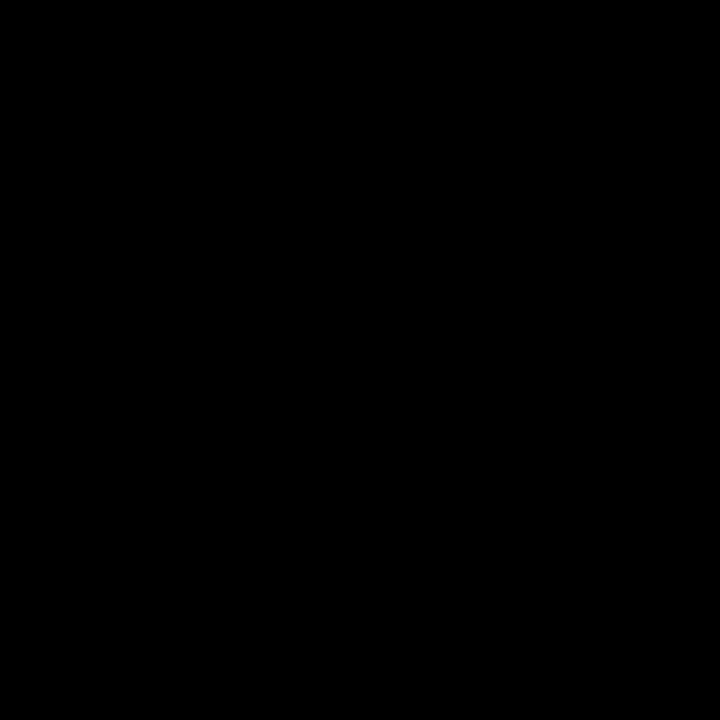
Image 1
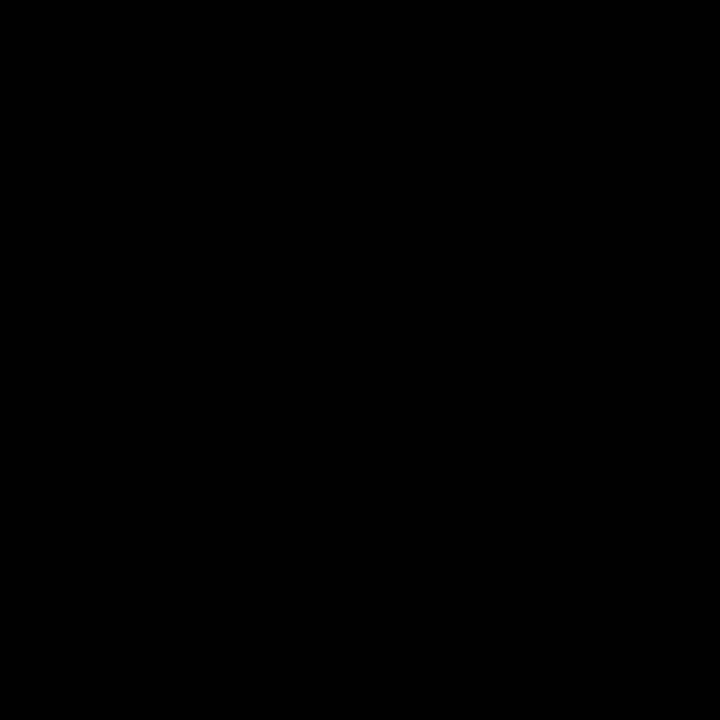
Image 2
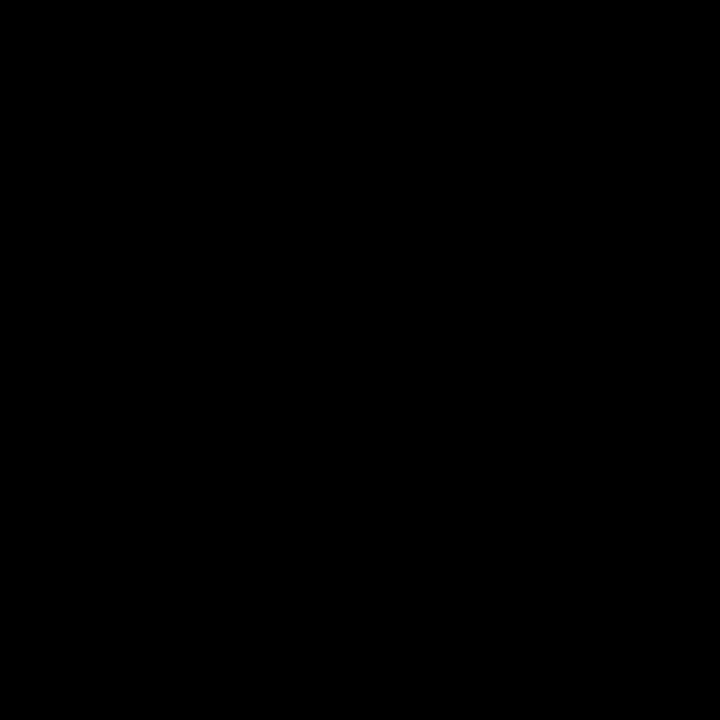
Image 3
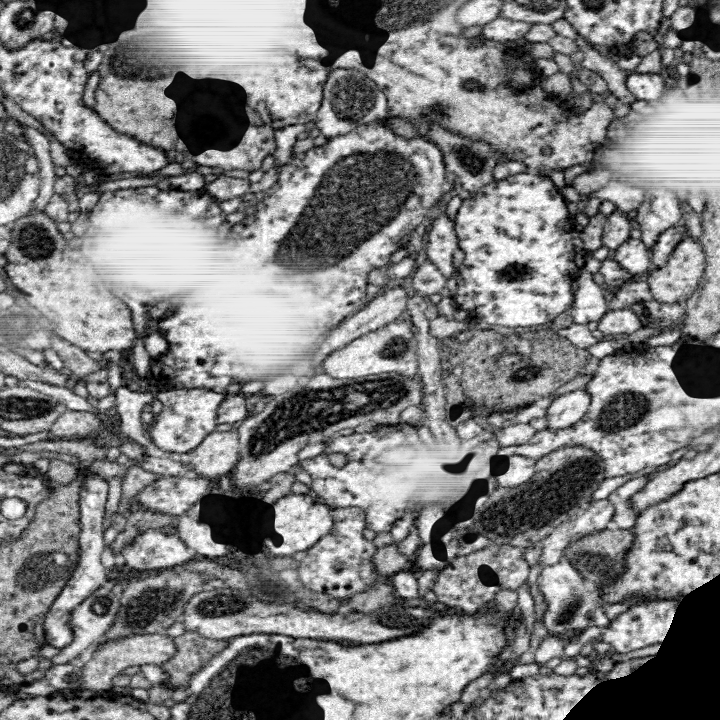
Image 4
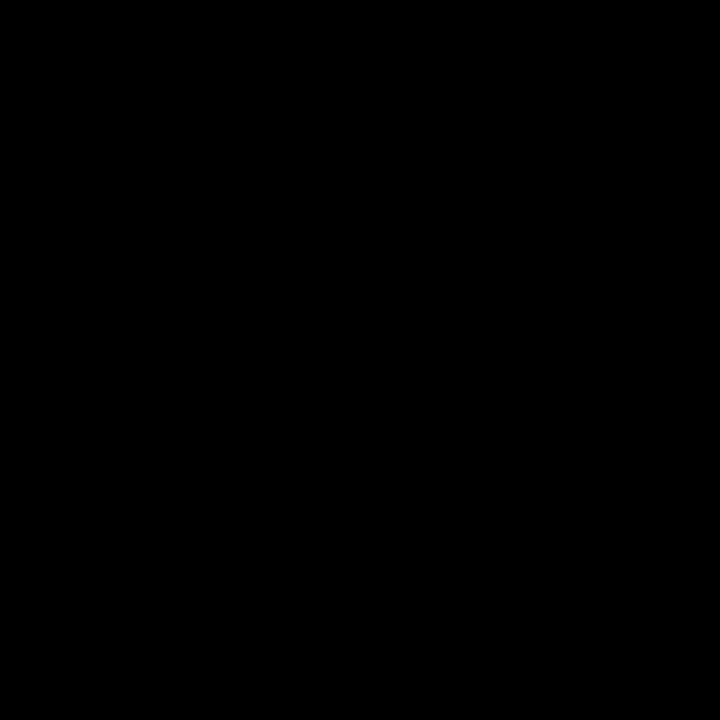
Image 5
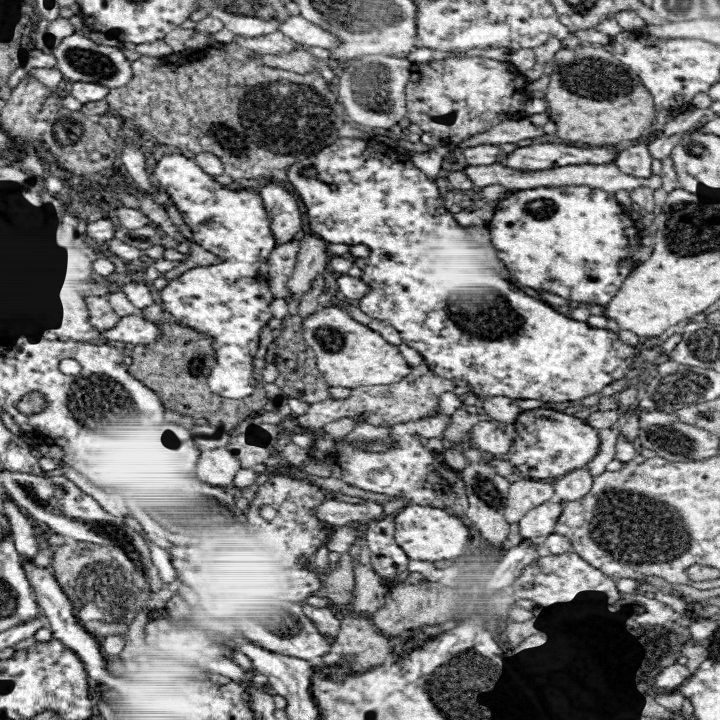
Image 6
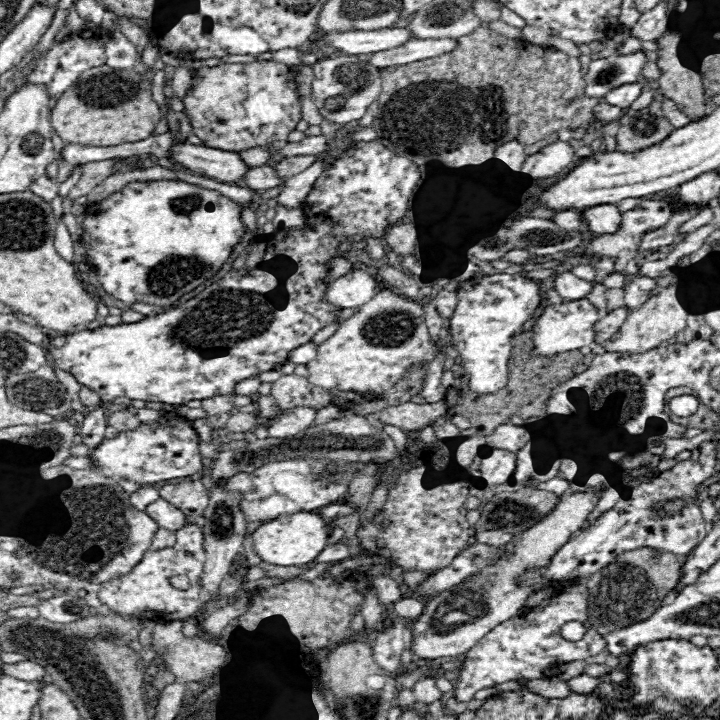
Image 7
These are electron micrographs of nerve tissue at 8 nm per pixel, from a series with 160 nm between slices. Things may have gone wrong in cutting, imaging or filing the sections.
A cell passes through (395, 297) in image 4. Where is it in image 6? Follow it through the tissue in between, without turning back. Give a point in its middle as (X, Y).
(312, 251)

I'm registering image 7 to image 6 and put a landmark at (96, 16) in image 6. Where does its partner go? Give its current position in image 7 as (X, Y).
(623, 16)

